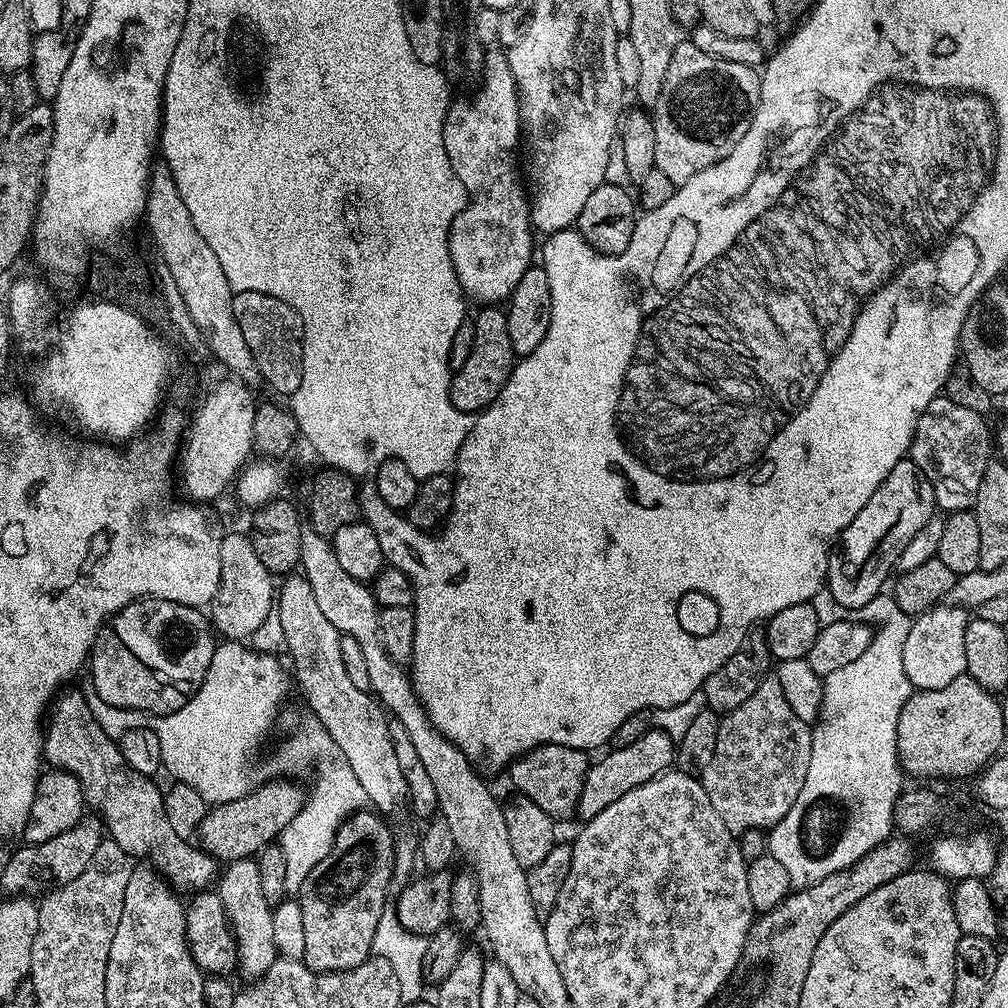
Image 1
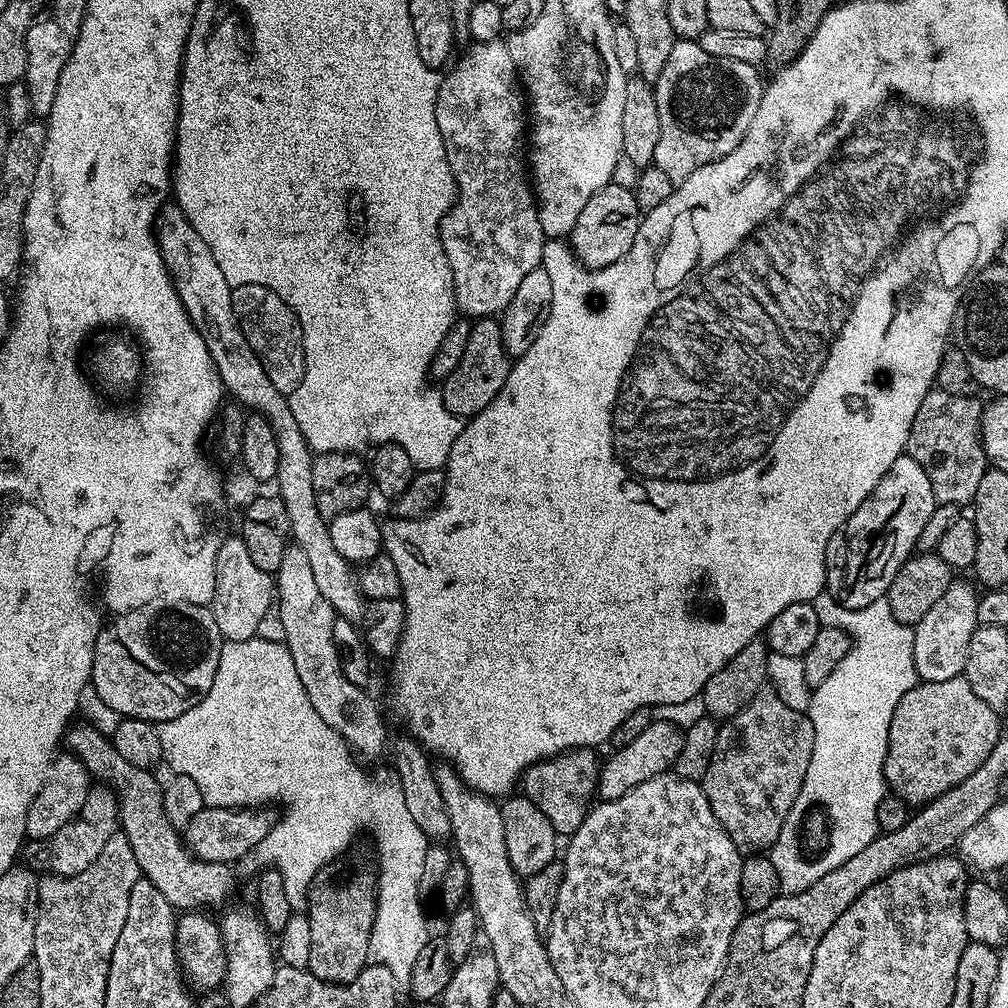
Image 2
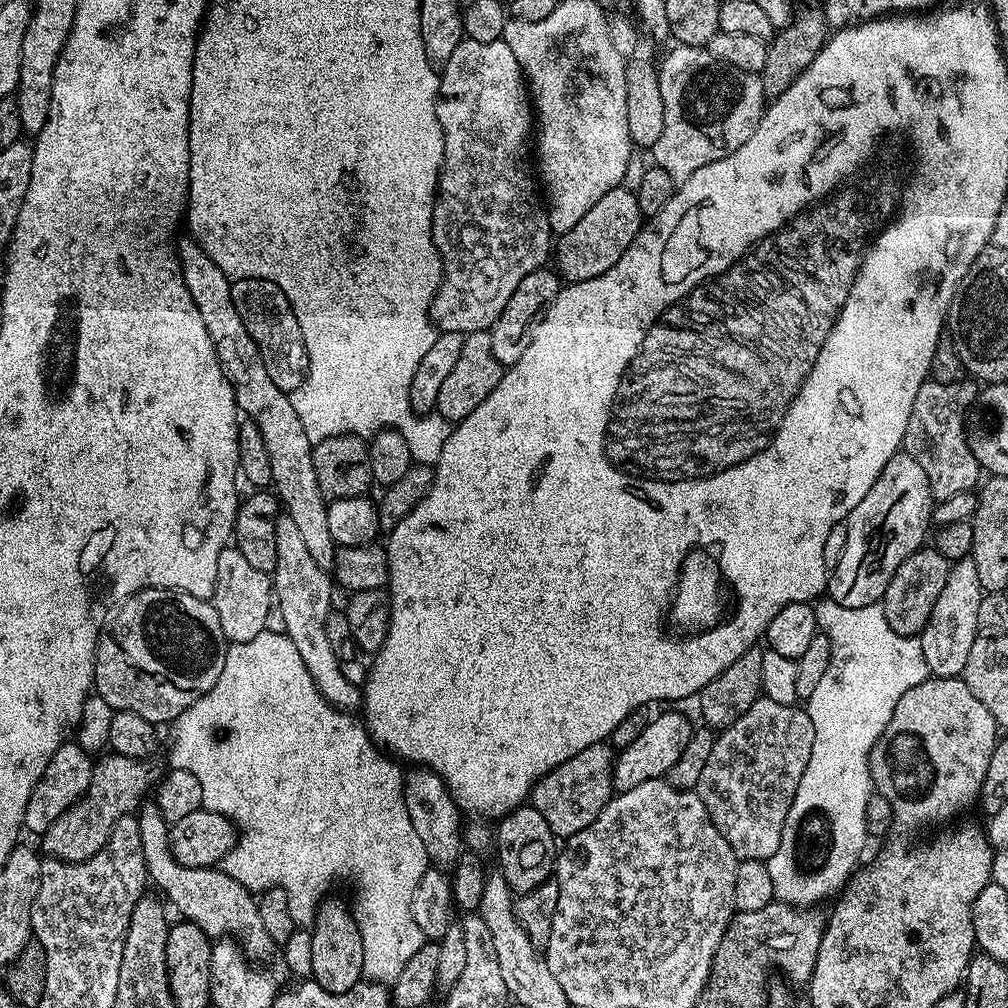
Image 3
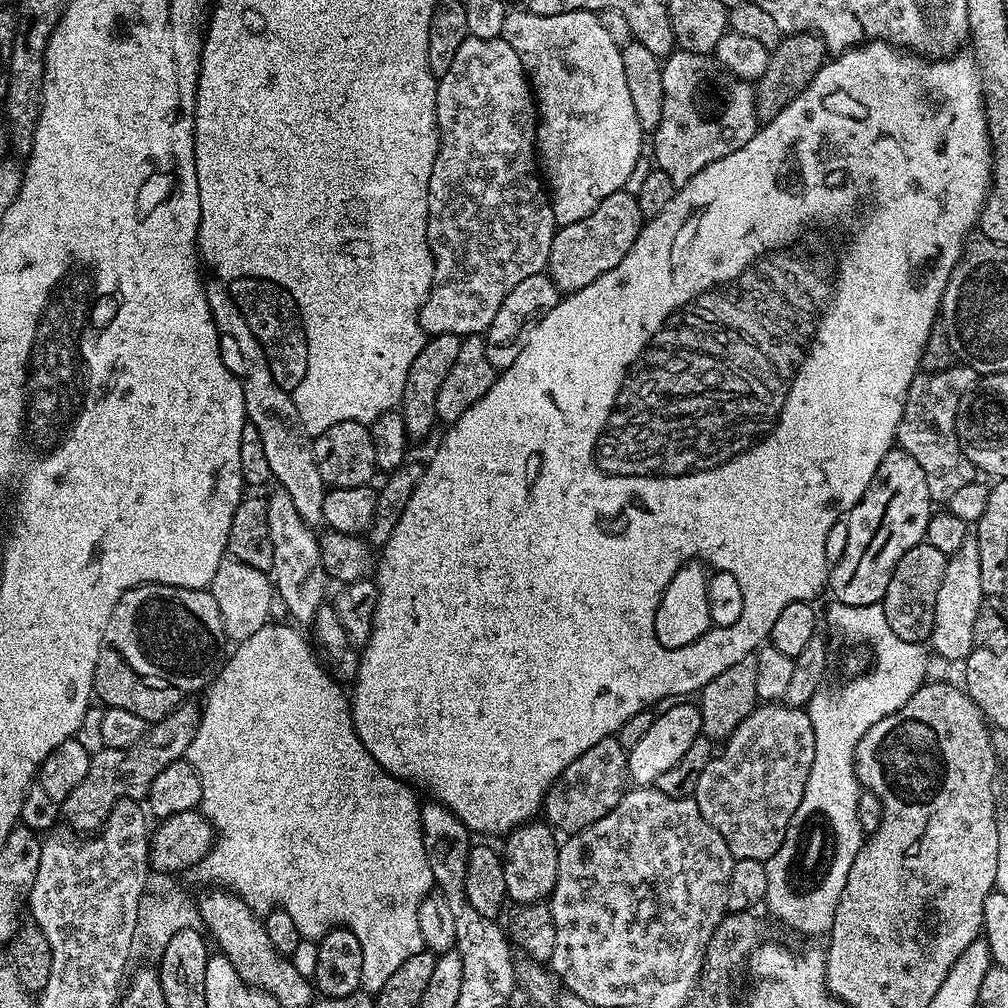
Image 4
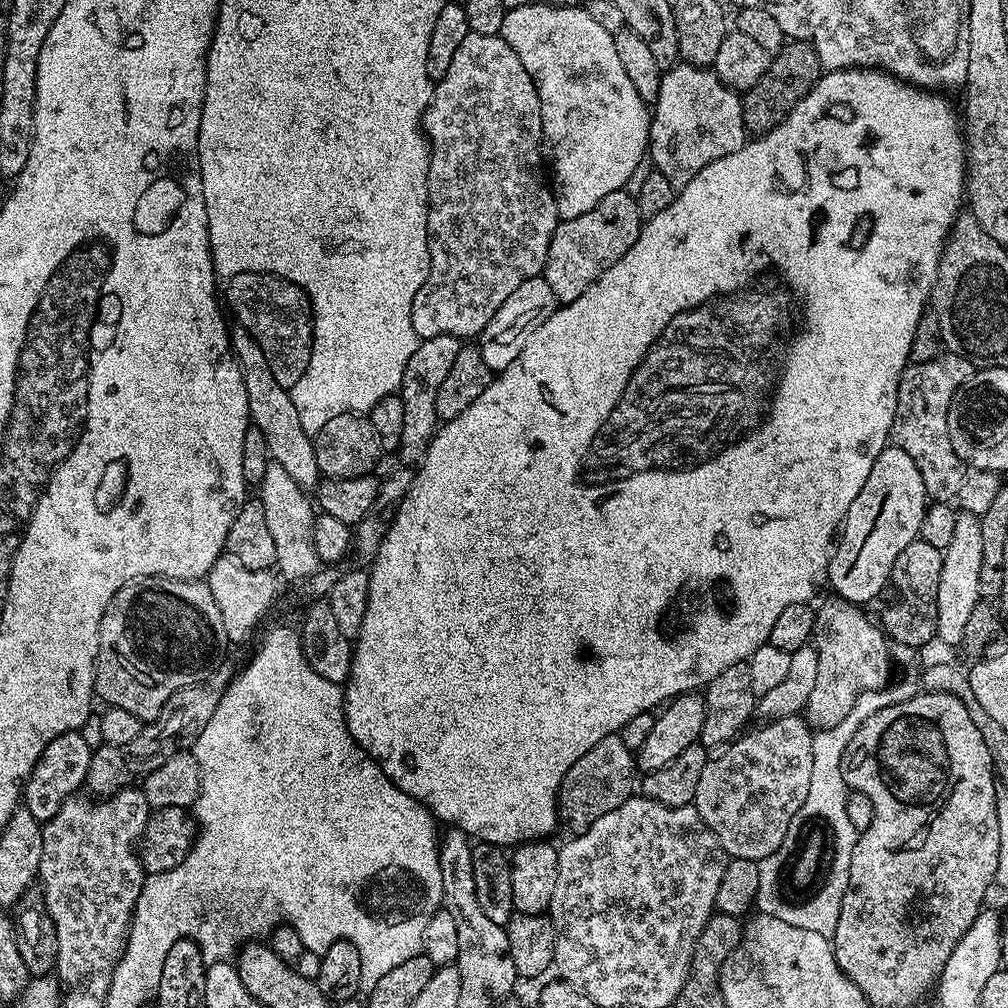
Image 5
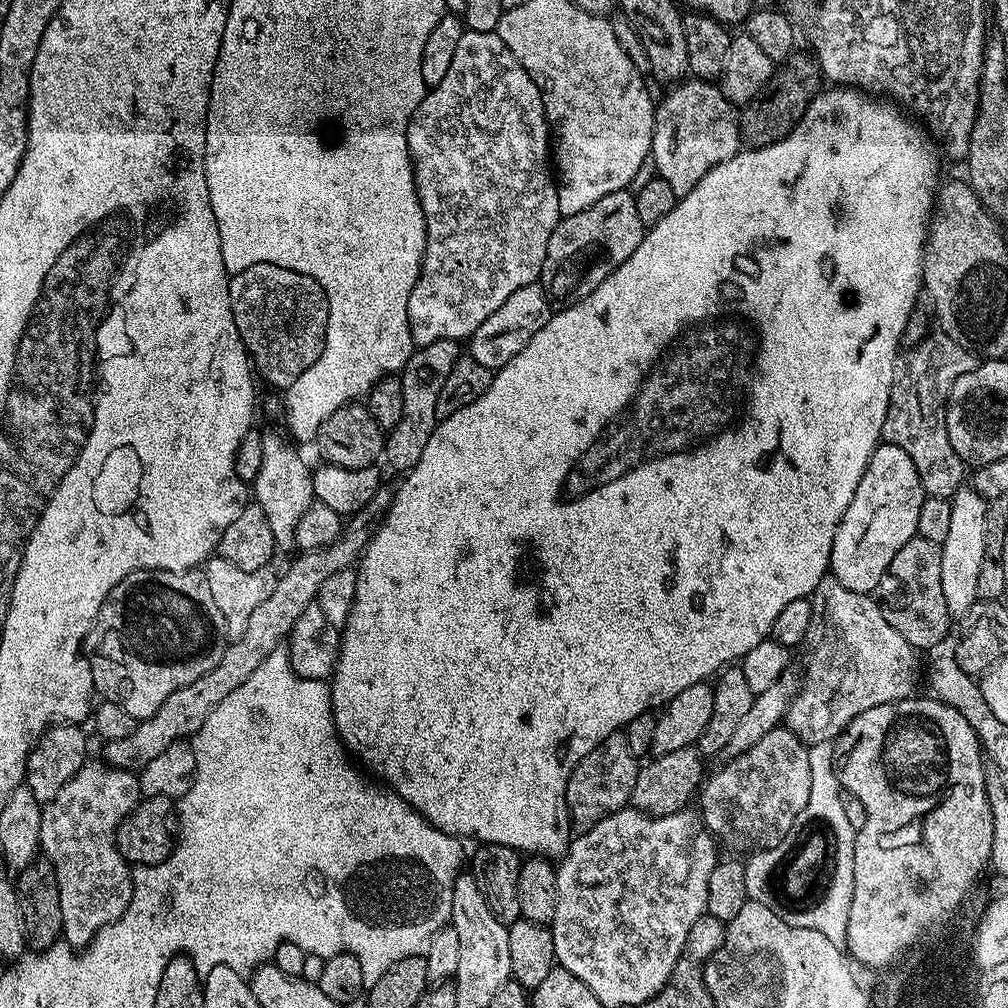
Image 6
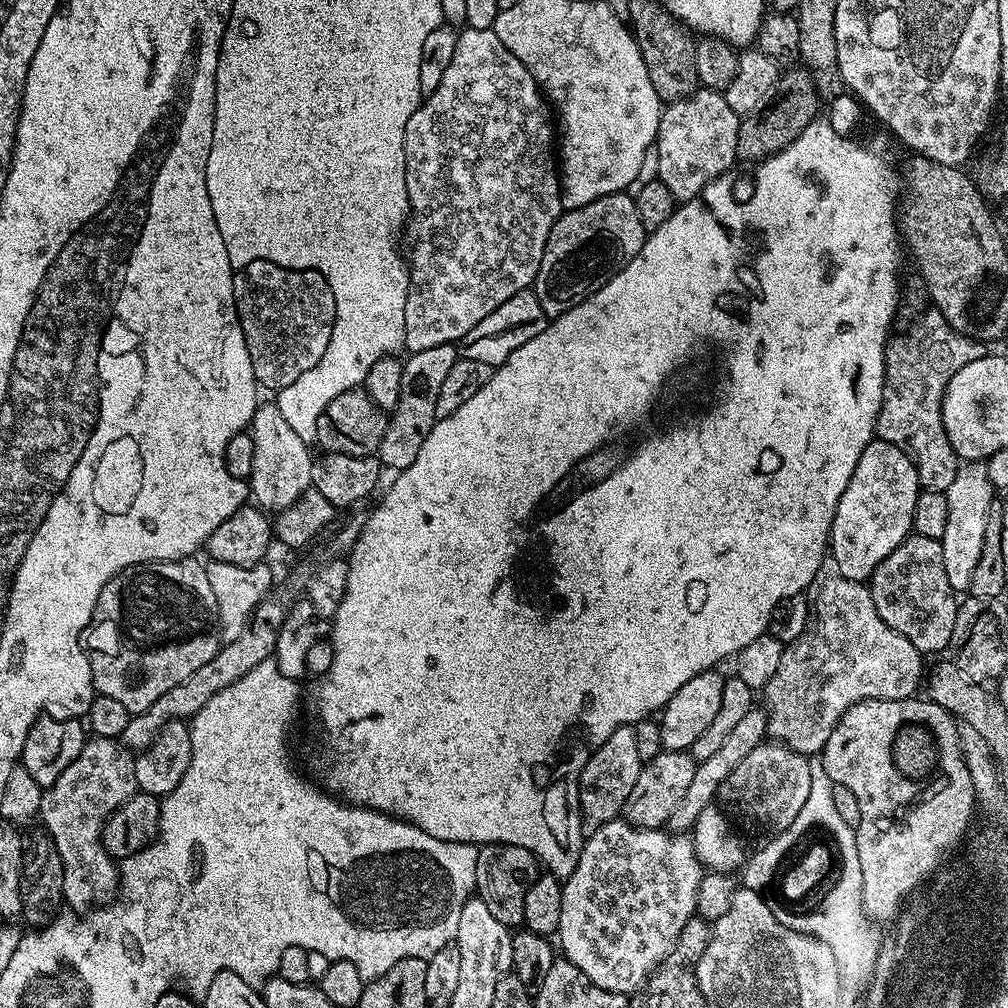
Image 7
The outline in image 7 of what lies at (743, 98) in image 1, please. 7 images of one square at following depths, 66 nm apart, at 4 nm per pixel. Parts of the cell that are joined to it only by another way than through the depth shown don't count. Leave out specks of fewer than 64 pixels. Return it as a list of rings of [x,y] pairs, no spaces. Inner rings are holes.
[[[700,88],[688,97],[669,103],[661,111],[654,145],[655,175],[677,202],[693,200],[712,180],[719,180],[738,157],[738,126],[742,117],[730,110],[724,95]]]

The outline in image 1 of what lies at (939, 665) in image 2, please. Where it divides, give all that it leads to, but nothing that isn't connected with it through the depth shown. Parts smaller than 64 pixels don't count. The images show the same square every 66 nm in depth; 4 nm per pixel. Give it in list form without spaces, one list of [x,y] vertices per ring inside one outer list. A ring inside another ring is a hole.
[[[941,602],[913,619],[910,634],[906,634],[906,642],[902,646],[902,670],[906,670],[906,678],[910,678],[913,689],[921,692],[942,690],[942,686],[950,686],[950,682],[954,682],[954,678],[967,673],[966,626],[969,619],[969,613],[965,609],[947,602]]]

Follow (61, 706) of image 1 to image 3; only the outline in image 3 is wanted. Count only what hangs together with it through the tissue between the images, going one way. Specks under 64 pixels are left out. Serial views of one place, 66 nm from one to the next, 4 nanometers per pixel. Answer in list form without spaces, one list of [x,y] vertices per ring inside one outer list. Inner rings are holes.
[[[154,802],[141,805],[138,812],[142,854],[148,867],[149,881],[161,888],[163,899],[181,912],[183,919],[197,924],[209,938],[235,938],[245,955],[254,962],[266,962],[279,957],[280,946],[267,933],[262,918],[259,917],[257,899],[242,882],[230,878],[219,867],[191,868],[182,866],[172,853],[168,841],[169,823],[164,819],[160,808]]]

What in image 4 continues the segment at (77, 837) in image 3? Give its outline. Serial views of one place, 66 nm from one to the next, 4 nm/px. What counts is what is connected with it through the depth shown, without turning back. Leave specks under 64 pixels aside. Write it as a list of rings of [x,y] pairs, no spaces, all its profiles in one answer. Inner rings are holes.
[[[185,702],[179,704],[168,716],[155,721],[145,736],[129,748],[105,748],[91,753],[92,761],[86,770],[86,778],[74,790],[70,790],[70,798],[66,798],[63,819],[68,819],[67,827],[76,834],[95,834],[103,828],[108,815],[114,806],[123,800],[143,801],[147,797],[150,786],[170,762],[185,759],[190,742],[200,725],[199,703]]]

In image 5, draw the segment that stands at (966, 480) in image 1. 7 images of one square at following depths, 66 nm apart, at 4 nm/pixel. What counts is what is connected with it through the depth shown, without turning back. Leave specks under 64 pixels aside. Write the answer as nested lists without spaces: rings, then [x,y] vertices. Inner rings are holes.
[[[945,351],[934,360],[927,360],[921,364],[909,363],[900,375],[898,386],[898,406],[896,417],[892,423],[891,443],[895,447],[906,450],[910,458],[918,466],[918,474],[922,474],[922,486],[925,497],[932,502],[952,502],[957,499],[962,482],[966,473],[966,466],[958,454],[954,454],[954,446],[950,446],[950,426],[948,425],[948,411],[954,394],[961,386],[971,378],[974,366],[968,360],[956,356],[954,353]]]

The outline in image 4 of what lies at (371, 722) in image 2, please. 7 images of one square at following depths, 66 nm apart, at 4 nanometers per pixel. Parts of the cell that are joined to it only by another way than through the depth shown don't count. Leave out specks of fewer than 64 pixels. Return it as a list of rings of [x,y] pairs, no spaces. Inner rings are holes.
[[[276,490],[273,496],[267,497],[268,509],[266,518],[270,525],[270,542],[274,542],[274,566],[271,578],[275,595],[284,603],[284,608],[293,616],[297,625],[311,625],[316,619],[316,612],[325,603],[324,591],[330,585],[330,577],[322,566],[322,554],[317,533],[298,514],[290,494]]]

